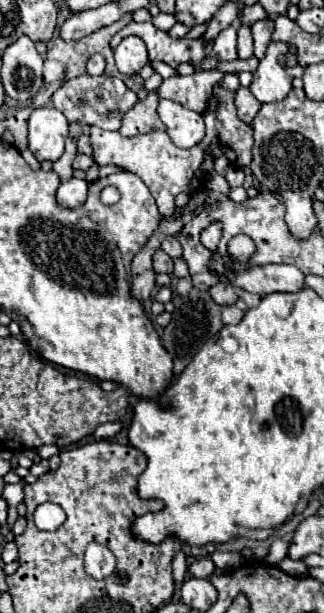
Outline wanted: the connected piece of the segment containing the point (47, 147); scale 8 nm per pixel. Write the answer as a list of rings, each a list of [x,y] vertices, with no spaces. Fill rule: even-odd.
[[[53,106],[33,110],[29,116],[29,150],[37,160],[55,162],[63,154],[69,134],[67,118]]]

